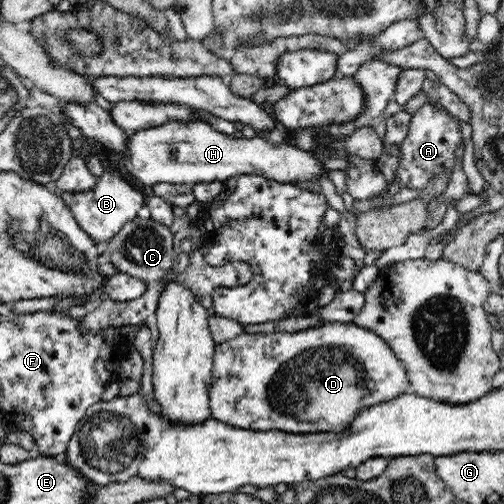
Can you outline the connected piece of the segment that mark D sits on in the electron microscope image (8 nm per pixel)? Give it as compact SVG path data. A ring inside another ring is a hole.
M332 322L294 334L246 334L214 348L211 416L238 429L308 434L346 430L362 409L408 390L406 369L389 343L353 323Z

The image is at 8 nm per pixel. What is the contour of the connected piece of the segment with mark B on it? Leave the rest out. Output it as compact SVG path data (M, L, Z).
M102 172L99 180L90 191L61 192L60 196L81 229L86 231L86 234L89 234L90 238L93 238L96 243L108 244L126 222L132 222L136 218L138 208L144 206L142 192L132 188L132 184L128 184L116 172Z

